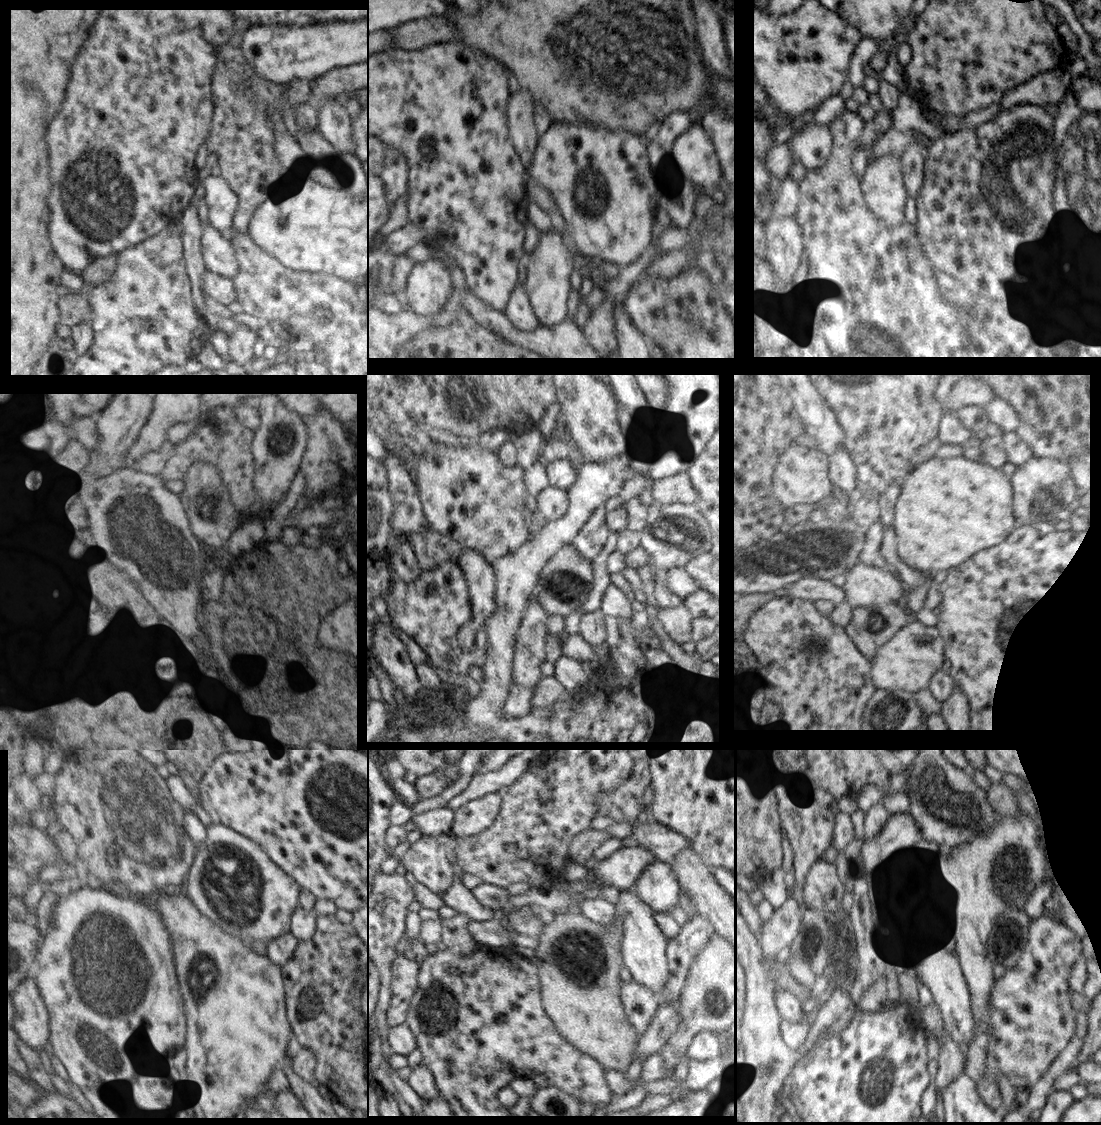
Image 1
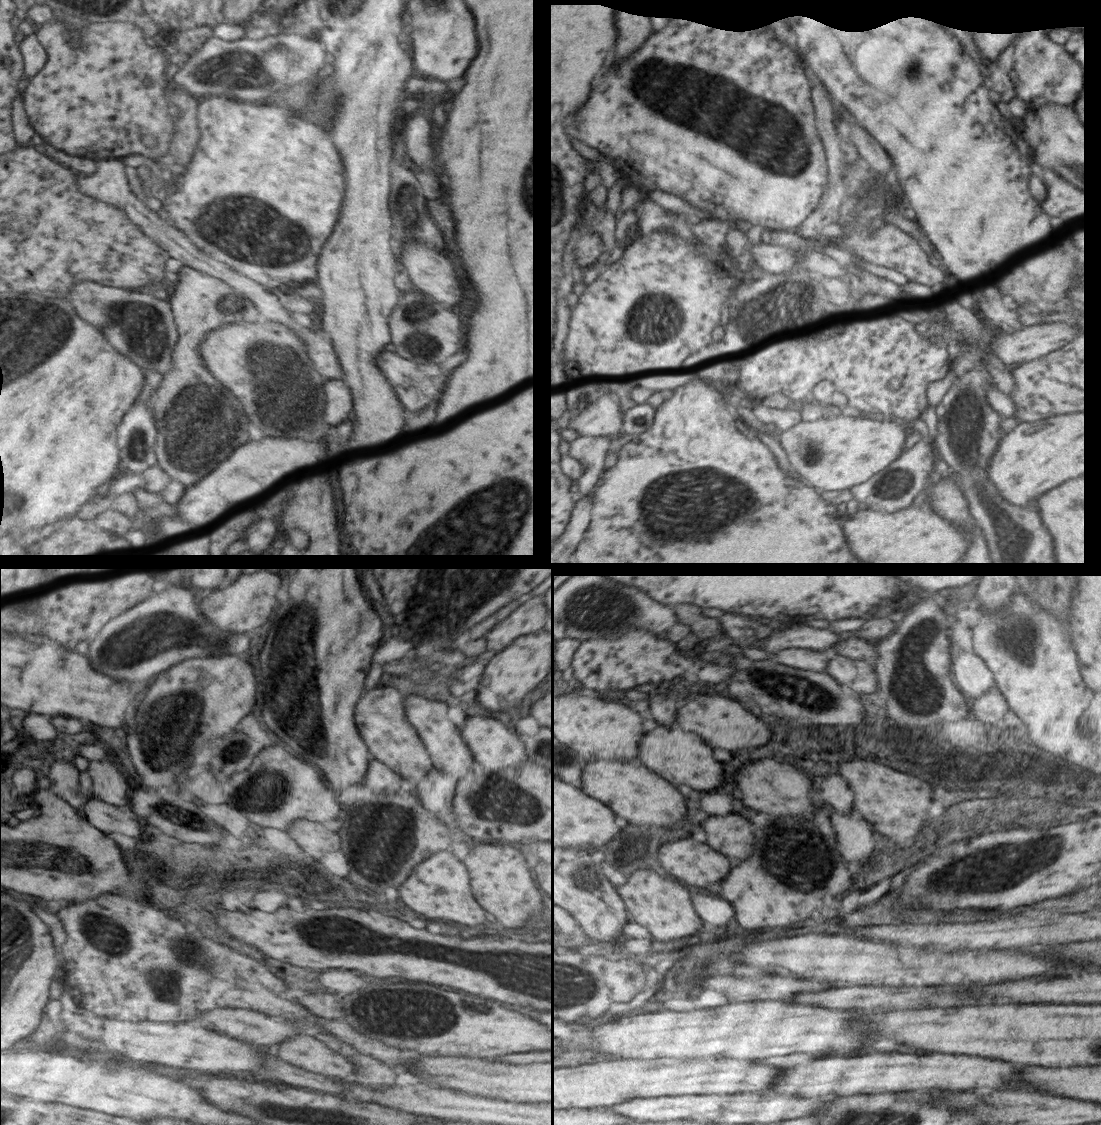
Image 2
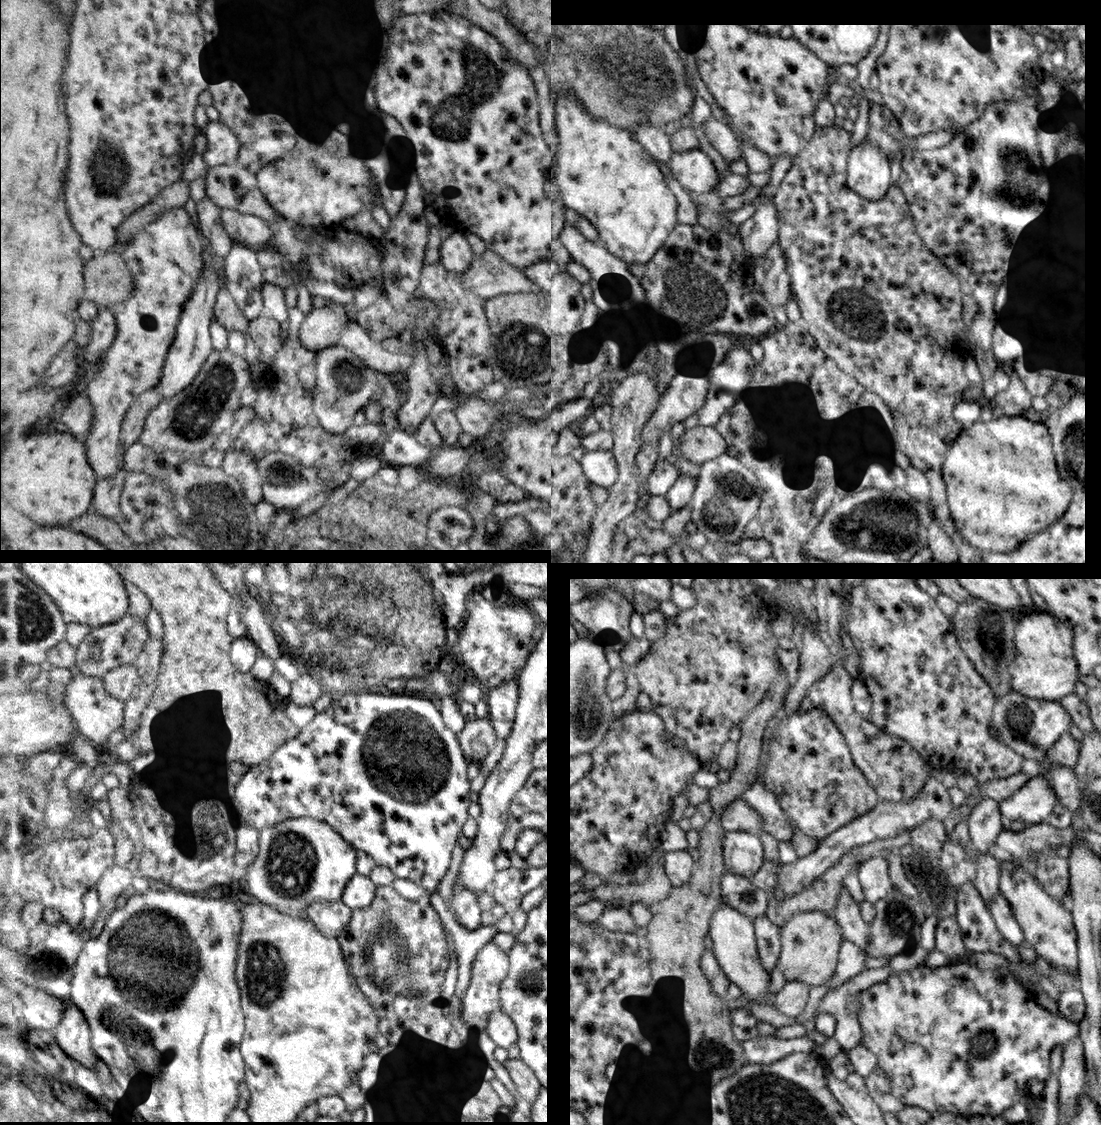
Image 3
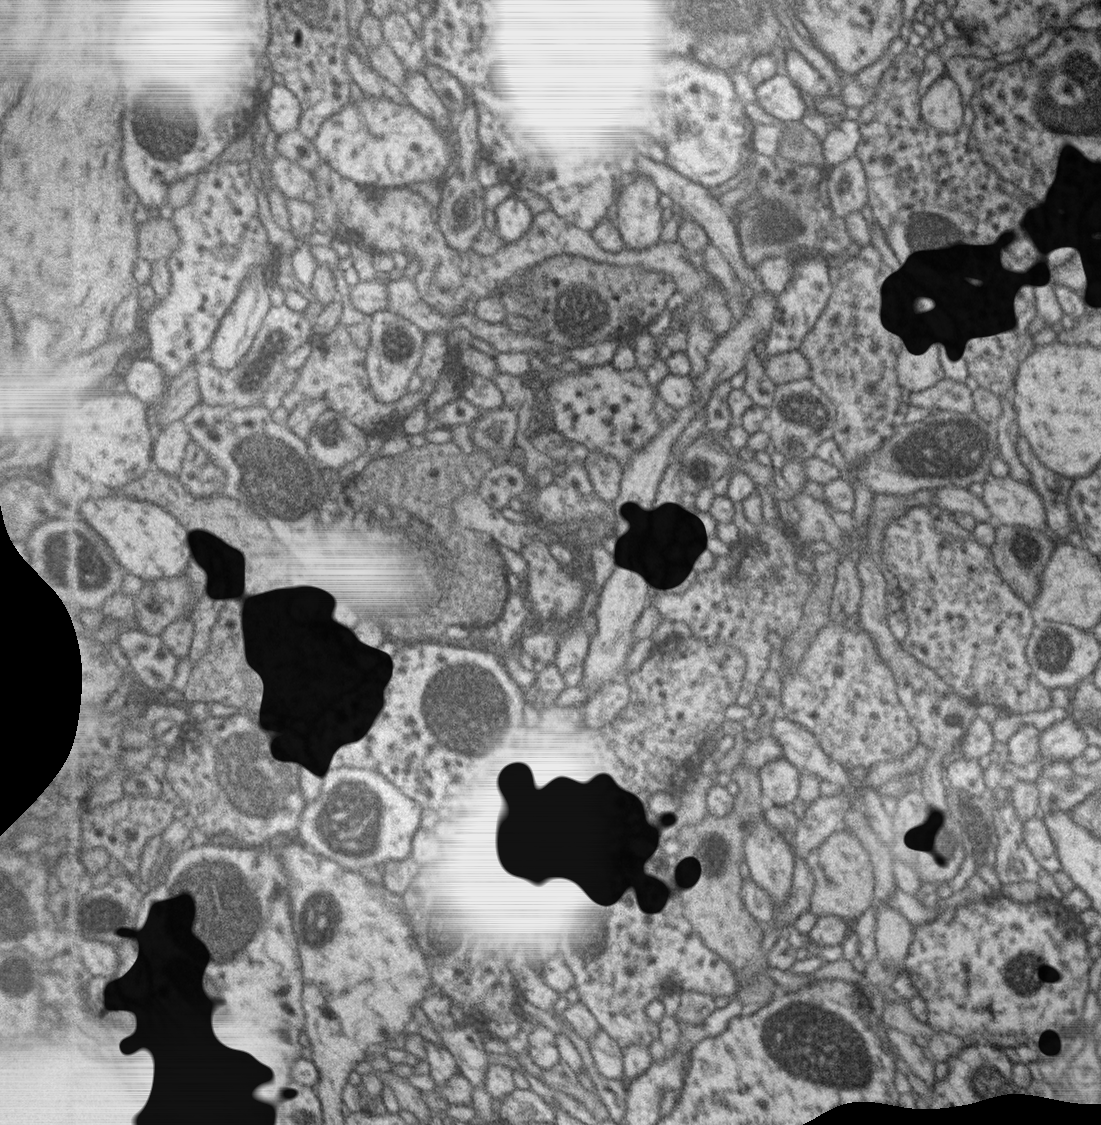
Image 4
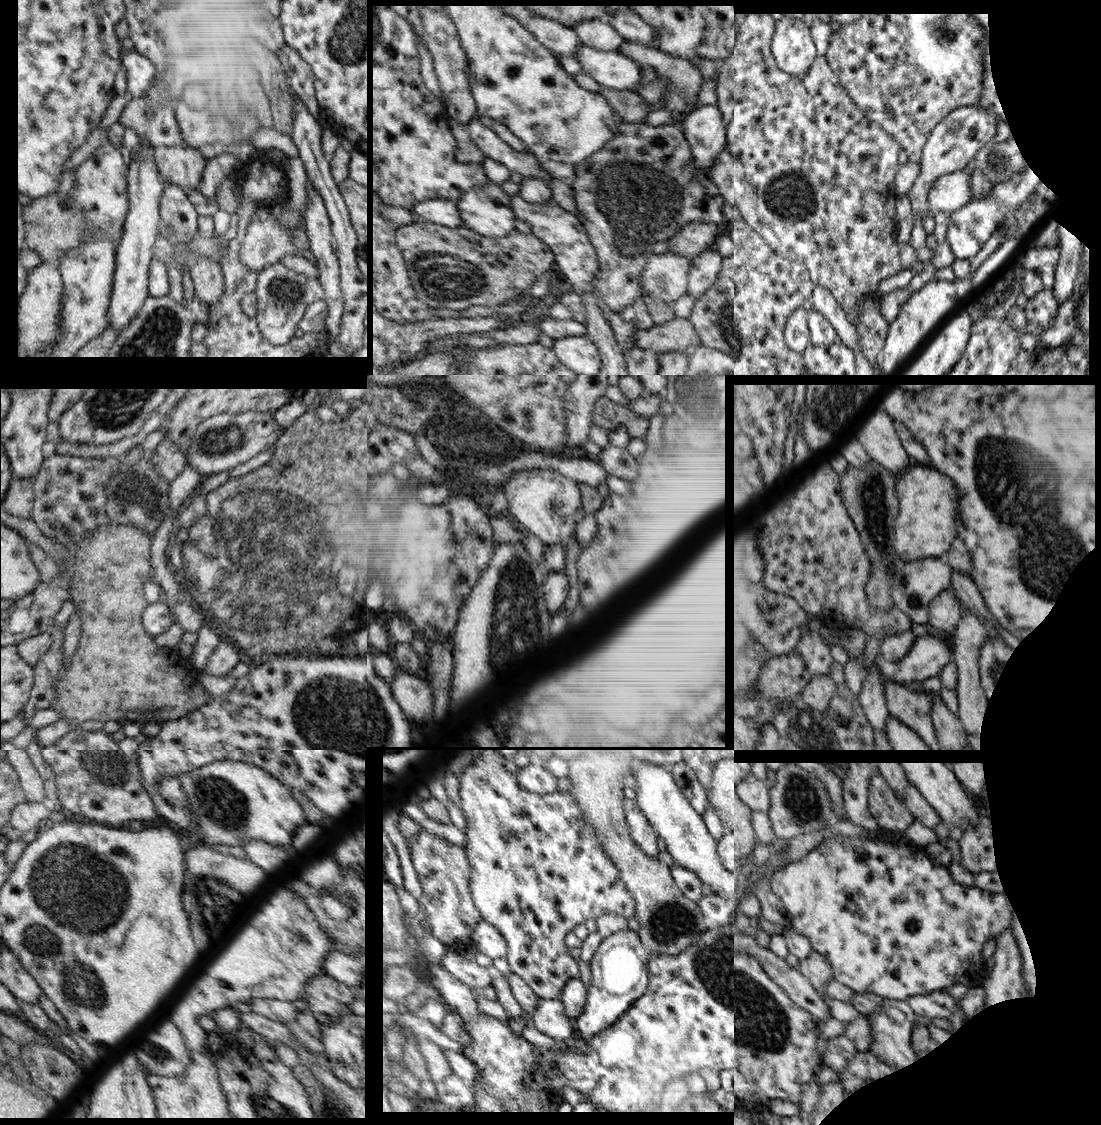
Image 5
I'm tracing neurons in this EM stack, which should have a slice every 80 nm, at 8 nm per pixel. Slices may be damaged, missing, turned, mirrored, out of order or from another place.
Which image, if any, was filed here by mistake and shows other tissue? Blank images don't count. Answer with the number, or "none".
2

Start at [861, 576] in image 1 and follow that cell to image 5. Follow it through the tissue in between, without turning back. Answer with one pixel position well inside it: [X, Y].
[878, 432]

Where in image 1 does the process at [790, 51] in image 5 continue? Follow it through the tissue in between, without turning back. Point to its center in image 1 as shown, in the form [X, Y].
[883, 187]

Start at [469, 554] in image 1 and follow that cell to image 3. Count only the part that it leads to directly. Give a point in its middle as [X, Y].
[542, 516]

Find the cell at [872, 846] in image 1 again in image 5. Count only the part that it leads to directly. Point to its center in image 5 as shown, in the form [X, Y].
[929, 655]

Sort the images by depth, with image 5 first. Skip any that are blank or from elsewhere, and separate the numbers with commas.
5, 3, 4, 1

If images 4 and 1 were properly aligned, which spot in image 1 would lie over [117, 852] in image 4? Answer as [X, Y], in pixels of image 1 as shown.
[12, 888]

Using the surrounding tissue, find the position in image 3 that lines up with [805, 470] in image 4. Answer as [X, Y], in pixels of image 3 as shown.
[732, 546]

